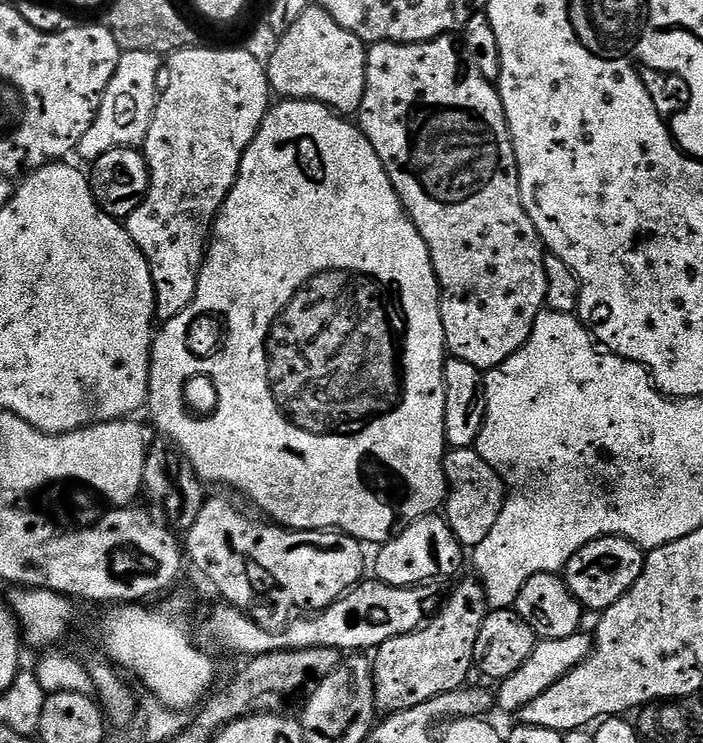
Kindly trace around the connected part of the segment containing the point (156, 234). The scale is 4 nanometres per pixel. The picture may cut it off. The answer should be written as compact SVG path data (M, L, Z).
M200 47L179 48L177 52L173 52L167 57L166 80L168 76L168 85L165 88L163 85L162 91L159 93L156 101L156 113L152 115L152 121L142 145L142 151L148 163L148 192L144 195L144 200L138 206L138 210L134 210L126 217L126 227L130 238L136 243L138 250L142 250L142 254L150 266L150 274L154 282L154 294L156 295L155 319L160 322L182 314L182 310L186 310L186 306L190 306L190 302L196 297L196 287L200 281L200 268L204 264L204 254L212 235L212 225L216 223L216 216L238 178L244 151L248 149L250 142L254 142L254 138L260 129L260 123L266 118L270 101L274 96L272 89L268 87L268 70L265 61L259 60L254 53L247 52L244 48Z

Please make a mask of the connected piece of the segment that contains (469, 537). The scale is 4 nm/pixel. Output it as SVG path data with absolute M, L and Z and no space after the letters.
M473 447L447 451L444 456L444 473L448 484L448 497L444 503L444 515L449 524L447 527L466 548L476 547L490 534L501 514L505 486L497 472Z

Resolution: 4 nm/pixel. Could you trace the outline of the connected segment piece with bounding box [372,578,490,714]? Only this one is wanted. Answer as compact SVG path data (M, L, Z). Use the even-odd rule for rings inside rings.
M471 579L462 581L449 596L446 596L435 615L421 628L402 634L398 638L390 638L375 649L372 681L376 691L376 706L381 713L391 714L410 710L410 706L422 706L422 702L430 702L430 698L450 694L469 683L468 675L473 675L474 672L474 642L478 642L478 630L482 630L482 622L490 611L484 585L479 579Z

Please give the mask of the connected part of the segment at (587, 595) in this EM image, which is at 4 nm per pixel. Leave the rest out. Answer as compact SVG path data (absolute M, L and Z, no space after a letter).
M603 536L578 550L574 558L565 566L562 579L580 607L589 613L599 614L606 611L634 582L638 582L638 574L644 569L645 553L634 542L624 536Z

